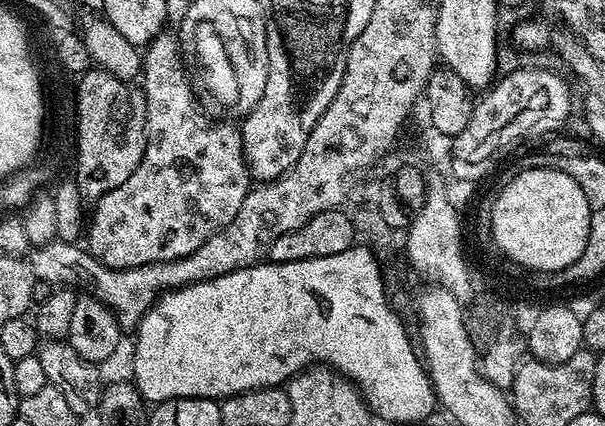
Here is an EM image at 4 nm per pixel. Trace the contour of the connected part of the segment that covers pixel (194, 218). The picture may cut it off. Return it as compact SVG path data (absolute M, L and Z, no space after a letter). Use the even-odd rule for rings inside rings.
M170 30L160 32L157 39L146 45L142 58L141 88L147 102L144 156L128 180L97 201L89 216L91 244L99 248L98 259L108 268L136 268L193 254L197 246L237 218L237 210L241 210L253 184L247 161L243 159L242 131L236 125L234 128L231 124L210 124L199 113L195 92L183 69L185 56L179 47L178 35Z

